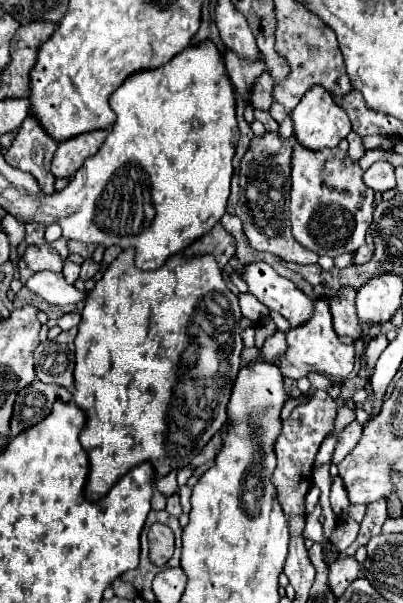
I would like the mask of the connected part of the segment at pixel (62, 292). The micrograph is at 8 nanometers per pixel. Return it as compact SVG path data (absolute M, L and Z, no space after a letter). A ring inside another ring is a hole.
M48 270L36 272L28 278L26 288L56 306L76 304L76 302L84 300L84 294L80 290L76 290L74 286L70 286L64 280L62 272L48 272Z

